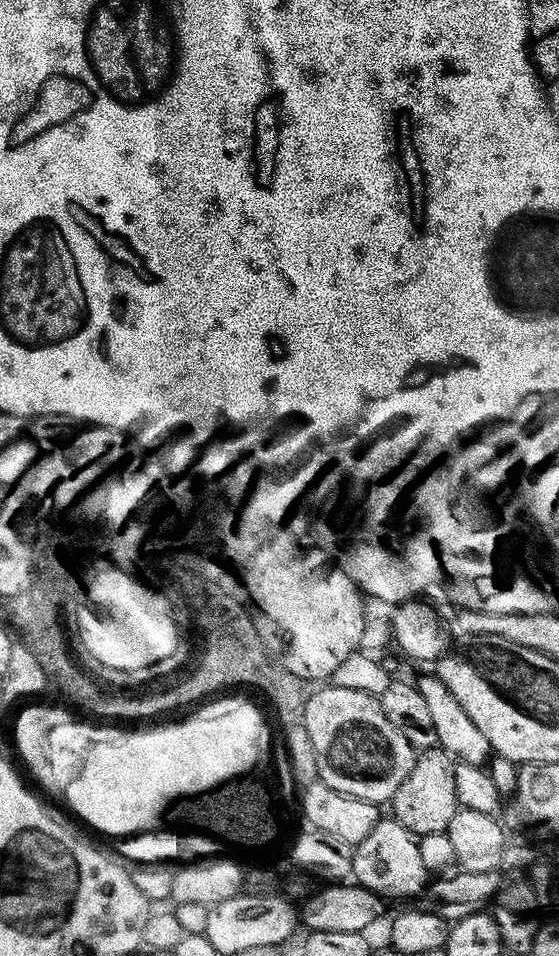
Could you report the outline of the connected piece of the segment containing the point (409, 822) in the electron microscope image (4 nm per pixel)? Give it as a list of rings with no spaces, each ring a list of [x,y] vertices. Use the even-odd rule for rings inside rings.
[[[437,746],[423,749],[417,755],[414,766],[410,766],[410,774],[406,774],[402,786],[398,786],[398,790],[394,790],[390,801],[391,819],[398,821],[402,826],[406,826],[406,830],[410,830],[412,835],[417,838],[426,834],[447,832],[450,826],[450,818],[454,818],[454,814],[460,808],[458,793],[454,791],[454,770],[456,766],[457,761],[453,760],[452,755],[444,748]]]

